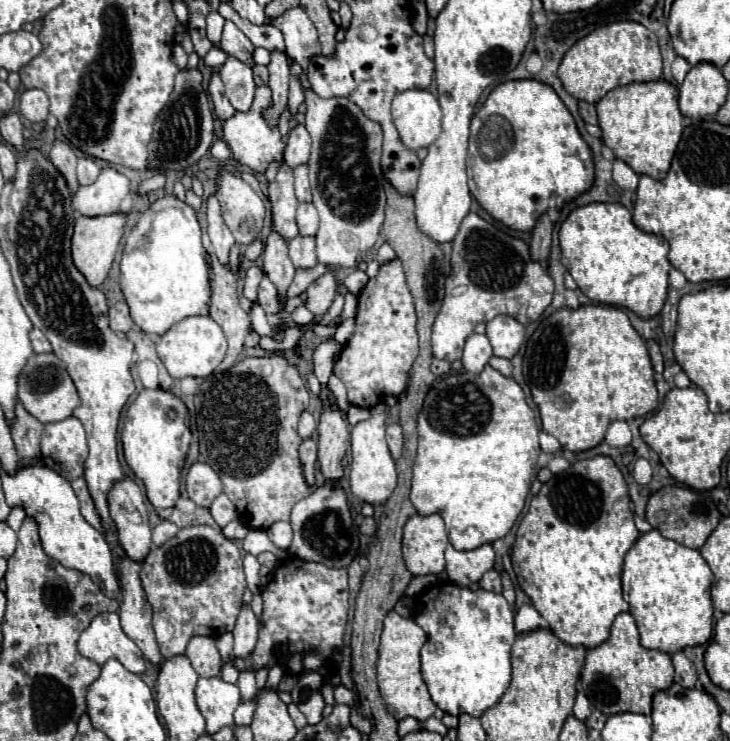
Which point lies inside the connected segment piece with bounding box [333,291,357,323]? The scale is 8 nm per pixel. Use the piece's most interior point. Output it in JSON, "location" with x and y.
{"location":[348,311]}

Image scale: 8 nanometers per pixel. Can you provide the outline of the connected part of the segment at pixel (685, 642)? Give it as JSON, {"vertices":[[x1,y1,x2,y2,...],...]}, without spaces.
{"vertices":[[655,529,639,535,635,545,625,555,623,597,629,603,629,613,637,623,641,645,645,649,657,649,673,655,685,647,707,643,713,633,713,605,709,597,711,581,713,581,713,573,697,549,689,549,685,545,679,545,677,541,665,539]]}

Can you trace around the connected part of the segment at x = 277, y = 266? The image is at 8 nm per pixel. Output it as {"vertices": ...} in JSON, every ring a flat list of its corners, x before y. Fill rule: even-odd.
{"vertices":[[269,233,261,259,263,259,263,273,277,287,277,295,279,295,279,303,283,311,287,301,285,293,295,277,295,267,291,265,291,259,287,255,287,243,277,233]]}

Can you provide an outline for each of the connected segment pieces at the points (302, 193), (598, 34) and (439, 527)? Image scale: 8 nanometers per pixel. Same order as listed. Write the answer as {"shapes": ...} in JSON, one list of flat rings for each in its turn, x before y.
{"shapes":[[[301,165,299,169,293,169,295,175,295,195,299,199,299,203,311,203,311,187,309,187,309,179,307,179,307,167]],[[617,21,603,25,577,41,563,57,559,65,559,79,565,91,581,101,597,103,615,87,623,87,639,81,661,79,661,51,655,33,635,21]],[[413,515,403,529,403,561,411,575,439,575,445,569,443,551,449,545,445,523,439,515]]]}

